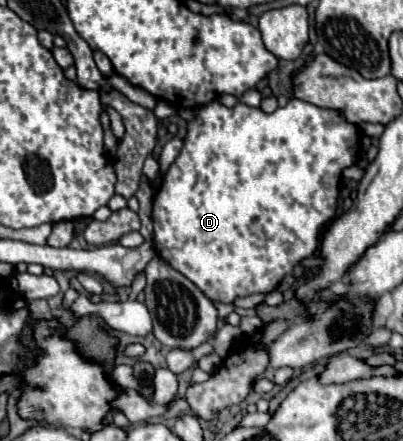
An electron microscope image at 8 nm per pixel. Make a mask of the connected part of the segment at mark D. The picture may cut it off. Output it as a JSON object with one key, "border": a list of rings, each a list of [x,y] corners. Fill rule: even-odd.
{"border":[[[290,98],[286,106],[278,106],[272,114],[262,112],[260,108],[250,108],[246,104],[236,104],[232,108],[226,108],[218,100],[208,102],[206,106],[198,106],[192,110],[194,118],[188,122],[186,140],[184,146],[174,160],[174,164],[168,168],[164,182],[160,184],[154,206],[152,206],[152,220],[154,220],[154,248],[156,252],[170,264],[174,270],[182,272],[188,280],[192,280],[210,300],[232,304],[236,298],[250,296],[250,294],[268,294],[272,292],[286,274],[294,270],[294,266],[306,258],[312,256],[320,244],[322,230],[326,224],[332,222],[336,214],[336,202],[340,194],[340,178],[342,170],[350,168],[356,162],[358,150],[360,150],[360,130],[356,124],[346,122],[344,114],[340,110],[328,110],[314,106],[310,102],[304,102],[300,98]]]}

